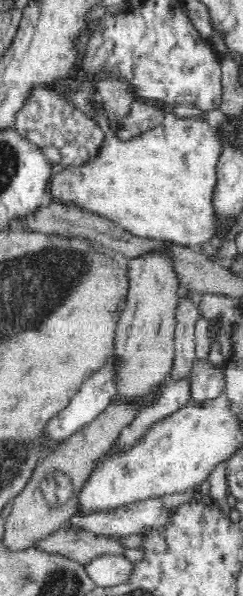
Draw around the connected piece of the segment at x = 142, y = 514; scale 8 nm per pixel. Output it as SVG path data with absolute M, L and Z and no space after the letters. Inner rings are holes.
M188 490L182 494L175 493L171 495L164 495L157 498L147 498L129 505L122 505L115 509L104 509L103 511L78 511L71 519L68 520L67 526L72 529L82 530L84 532L91 532L98 536L129 536L138 534L142 529L148 528L150 525L157 527L161 525L169 515L180 503L184 501L191 501L196 494L196 490Z

